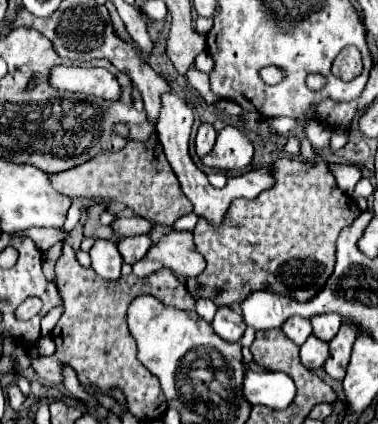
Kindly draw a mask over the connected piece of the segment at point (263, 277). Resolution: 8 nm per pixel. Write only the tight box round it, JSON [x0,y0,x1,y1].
[186,156,352,306]

